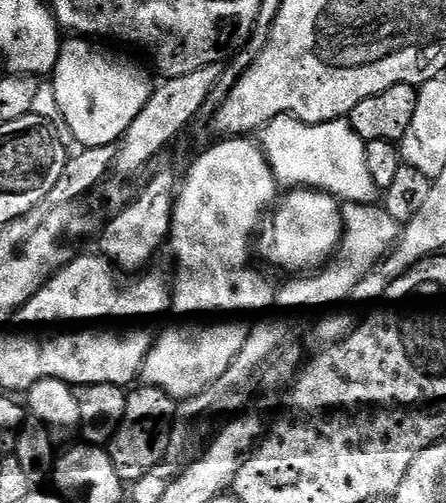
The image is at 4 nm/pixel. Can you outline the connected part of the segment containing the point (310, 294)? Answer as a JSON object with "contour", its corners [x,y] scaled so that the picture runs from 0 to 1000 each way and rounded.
{"contour":[[[780,402],[769,408],[767,419],[771,463],[762,469],[762,491],[715,537],[646,553],[637,567],[630,563],[619,583],[621,614],[630,612],[637,620],[691,620],[697,612],[735,616],[760,596],[778,598],[807,555],[879,499],[892,475],[892,441],[859,410]]]}

